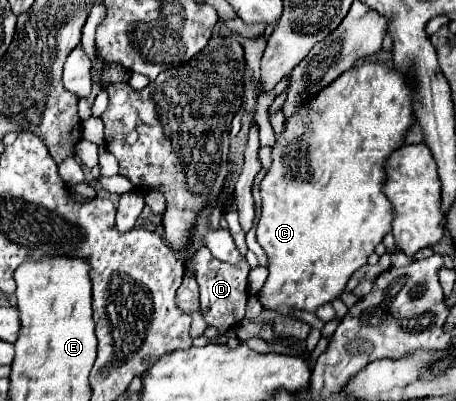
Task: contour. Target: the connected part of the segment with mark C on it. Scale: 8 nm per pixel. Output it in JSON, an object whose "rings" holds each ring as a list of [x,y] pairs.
{"rings":[[[361,61],[359,65],[353,67],[353,71],[345,71],[339,79],[335,79],[335,83],[331,83],[327,89],[323,89],[313,101],[305,103],[299,113],[295,113],[291,119],[285,121],[285,131],[277,137],[277,143],[273,145],[273,163],[271,169],[267,173],[267,177],[261,181],[261,197],[263,197],[263,217],[259,221],[257,227],[257,241],[263,247],[263,251],[267,253],[267,269],[269,269],[269,277],[263,285],[263,291],[259,295],[259,301],[263,305],[263,309],[269,311],[277,311],[285,317],[291,315],[291,311],[299,309],[299,311],[309,311],[315,313],[317,307],[331,303],[333,299],[337,299],[343,291],[345,285],[349,281],[349,277],[367,263],[367,257],[375,251],[375,245],[381,243],[383,235],[389,233],[391,229],[391,215],[393,215],[393,207],[389,203],[389,199],[383,195],[381,185],[385,179],[385,161],[389,157],[389,153],[393,153],[397,147],[403,145],[405,133],[407,129],[413,125],[413,107],[411,107],[411,99],[409,99],[409,81],[403,73],[397,73],[381,63],[371,63],[371,61]]]}

